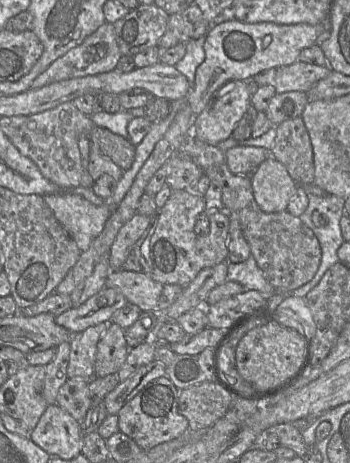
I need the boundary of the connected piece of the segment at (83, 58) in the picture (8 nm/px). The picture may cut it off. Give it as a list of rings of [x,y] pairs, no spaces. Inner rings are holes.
[[[105,22],[87,36],[81,44],[57,58],[43,73],[34,79],[30,89],[41,88],[71,78],[110,72],[116,68],[120,57],[121,53],[116,41],[114,26]]]

